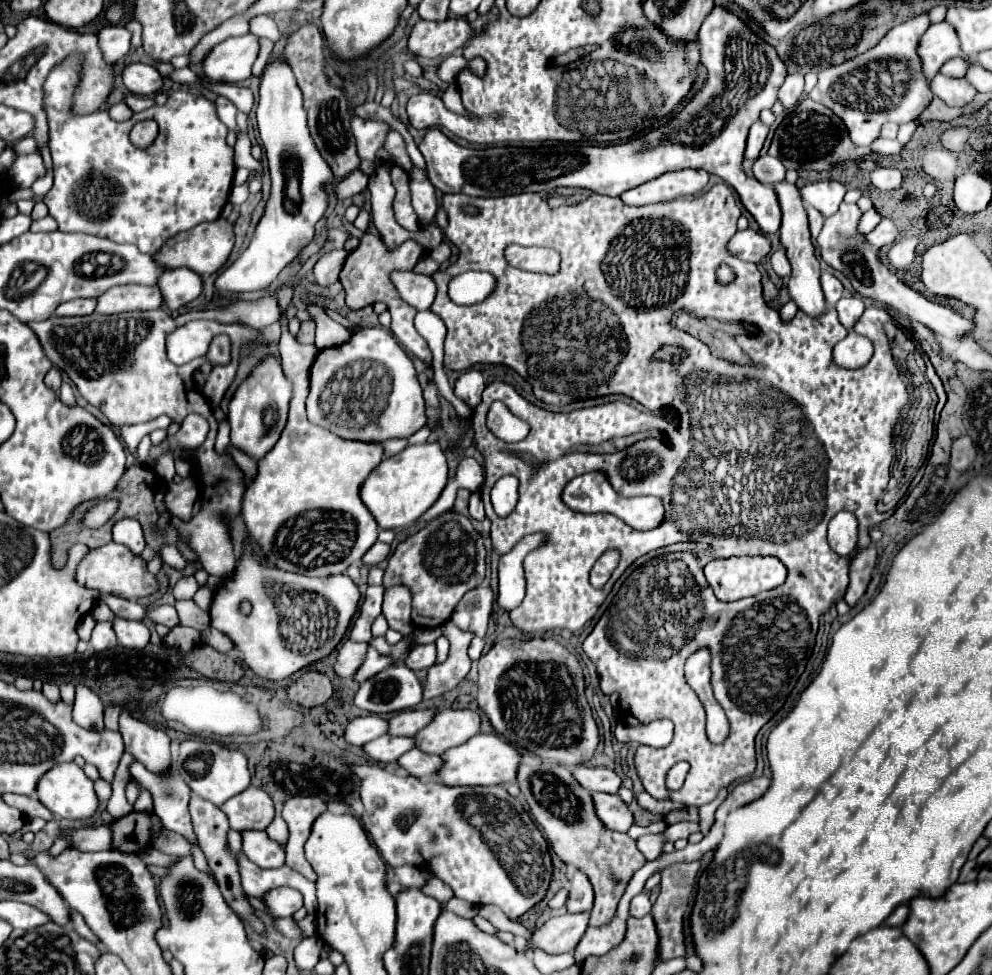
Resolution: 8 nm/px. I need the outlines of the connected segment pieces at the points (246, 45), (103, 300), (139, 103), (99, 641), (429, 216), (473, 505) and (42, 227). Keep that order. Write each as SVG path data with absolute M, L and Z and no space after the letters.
M245 34L227 38L217 44L203 60L203 78L207 82L237 84L251 76L251 66L257 58L259 42L257 36Z
M113 286L97 298L97 314L121 314L131 310L155 310L159 308L161 294L157 286Z
M127 94L125 104L127 104L133 112L141 112L141 110L145 110L145 108L153 106L155 102L153 102L153 96L137 96L137 94Z
M99 622L93 628L91 646L93 646L93 650L109 650L109 648L117 646L115 632L113 632L113 622Z
M414 166L409 172L409 187L411 191L411 203L419 216L421 226L429 224L437 214L437 200L435 200L435 188L429 182L425 170Z
M473 492L471 498L469 498L469 514L471 514L471 518L475 518L475 520L483 520L483 518L485 518L483 502L481 502L479 492Z
M45 216L31 224L31 232L53 232L53 230L57 230L57 222L51 216Z

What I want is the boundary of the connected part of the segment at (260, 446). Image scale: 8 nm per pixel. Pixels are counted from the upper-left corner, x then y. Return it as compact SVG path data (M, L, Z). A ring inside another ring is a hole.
M275 356L263 358L251 374L239 384L229 402L229 424L231 424L231 444L245 450L255 460L263 458L279 440L287 424L287 408L293 396L293 386L283 372L283 364Z

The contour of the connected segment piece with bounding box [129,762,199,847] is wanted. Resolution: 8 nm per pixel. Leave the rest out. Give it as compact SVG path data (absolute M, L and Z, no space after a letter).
M133 762L129 766L129 772L143 788L151 792L155 802L155 814L159 816L161 824L199 847L188 808L191 790L189 786L185 786L185 782L181 782L177 772L171 770L167 776L155 776L149 774L145 766L139 766L139 762Z

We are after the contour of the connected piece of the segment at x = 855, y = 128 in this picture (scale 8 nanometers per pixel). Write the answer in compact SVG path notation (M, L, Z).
M921 14L891 28L885 38L865 54L819 72L819 82L809 92L809 98L825 104L843 120L853 144L869 146L879 136L883 122L915 120L929 106L931 90L925 86L921 62L915 52L917 40L927 26L929 18Z

